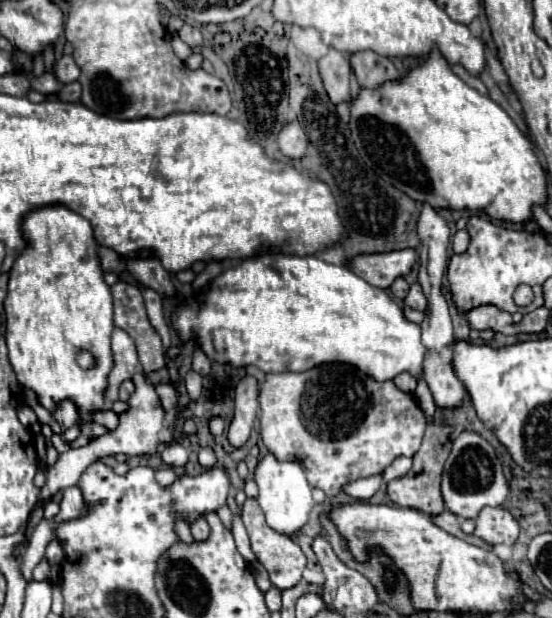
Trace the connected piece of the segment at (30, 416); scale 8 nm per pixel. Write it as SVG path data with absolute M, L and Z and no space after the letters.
M20 406L18 408L18 418L20 418L20 422L24 426L32 426L32 424L38 422L38 418L36 418L36 414L34 414L34 410L30 406Z

